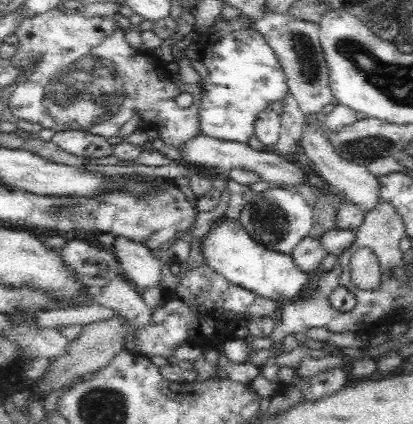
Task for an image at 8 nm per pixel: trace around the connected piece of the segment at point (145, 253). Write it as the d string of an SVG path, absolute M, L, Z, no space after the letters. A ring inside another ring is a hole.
M116 236L113 246L111 248L117 263L128 275L128 281L140 291L144 288L158 288L163 271L158 257L149 248L123 236Z

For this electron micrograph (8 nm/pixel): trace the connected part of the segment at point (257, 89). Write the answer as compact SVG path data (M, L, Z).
M254 28L228 33L209 46L202 46L201 62L209 75L203 79L199 121L202 135L228 142L248 144L254 135L256 116L270 102L282 100L289 92L286 77L274 51Z

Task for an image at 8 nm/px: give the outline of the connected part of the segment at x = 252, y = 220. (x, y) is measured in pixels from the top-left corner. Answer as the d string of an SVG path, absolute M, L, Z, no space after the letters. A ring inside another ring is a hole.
M270 188L264 192L254 193L240 214L240 221L246 232L267 249L272 249L283 254L291 254L292 249L312 228L313 208L308 202L292 190L283 188Z

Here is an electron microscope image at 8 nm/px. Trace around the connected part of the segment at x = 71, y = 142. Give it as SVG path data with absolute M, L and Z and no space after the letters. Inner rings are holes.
M81 131L56 133L52 142L65 152L84 159L113 156L113 145L106 138Z

